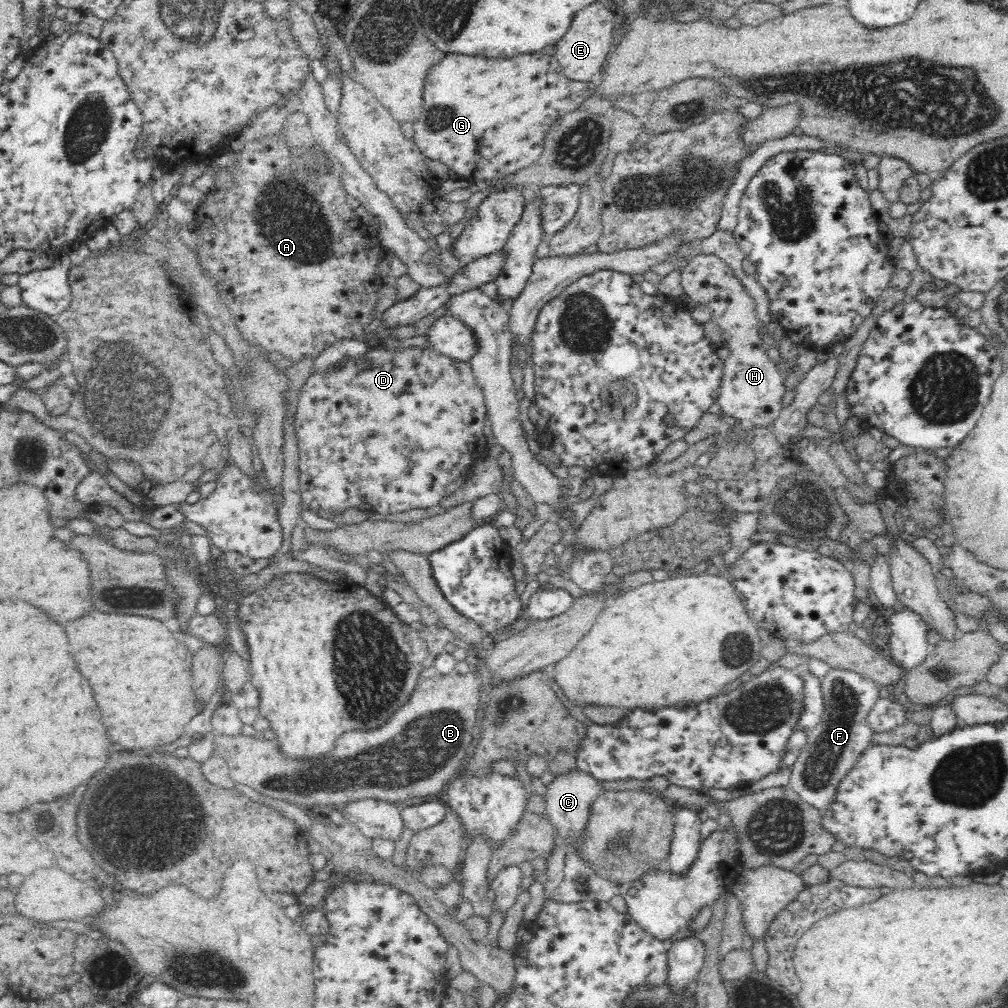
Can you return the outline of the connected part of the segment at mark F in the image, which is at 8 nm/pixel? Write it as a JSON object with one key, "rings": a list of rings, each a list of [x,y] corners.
{"rings":[[[830,667],[819,683],[824,697],[824,716],[820,724],[807,730],[807,744],[791,766],[789,786],[803,800],[822,810],[832,800],[840,780],[871,746],[875,732],[867,718],[881,697],[874,681],[848,669]]]}

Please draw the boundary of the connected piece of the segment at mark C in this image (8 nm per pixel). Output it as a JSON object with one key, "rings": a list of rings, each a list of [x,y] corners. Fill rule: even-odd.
{"rings":[[[568,770],[560,776],[552,778],[552,782],[546,786],[546,814],[548,819],[556,827],[556,848],[552,855],[546,858],[548,862],[545,874],[546,898],[558,902],[580,902],[580,901],[604,901],[609,900],[618,893],[617,887],[600,878],[589,868],[588,864],[579,862],[576,843],[580,830],[586,824],[589,807],[602,791],[601,781],[594,775],[578,770]]]}

